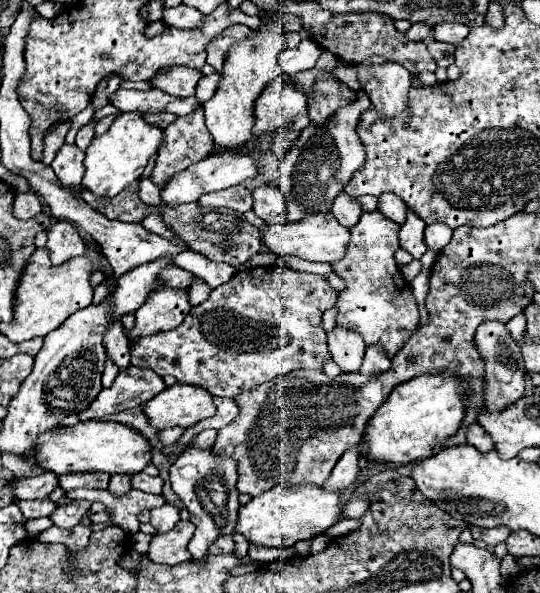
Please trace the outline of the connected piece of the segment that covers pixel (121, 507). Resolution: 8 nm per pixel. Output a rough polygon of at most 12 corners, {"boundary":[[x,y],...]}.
{"boundary":[[67,490],[67,498],[101,502],[111,522],[137,532],[137,516],[165,504],[163,496],[131,490]]}

